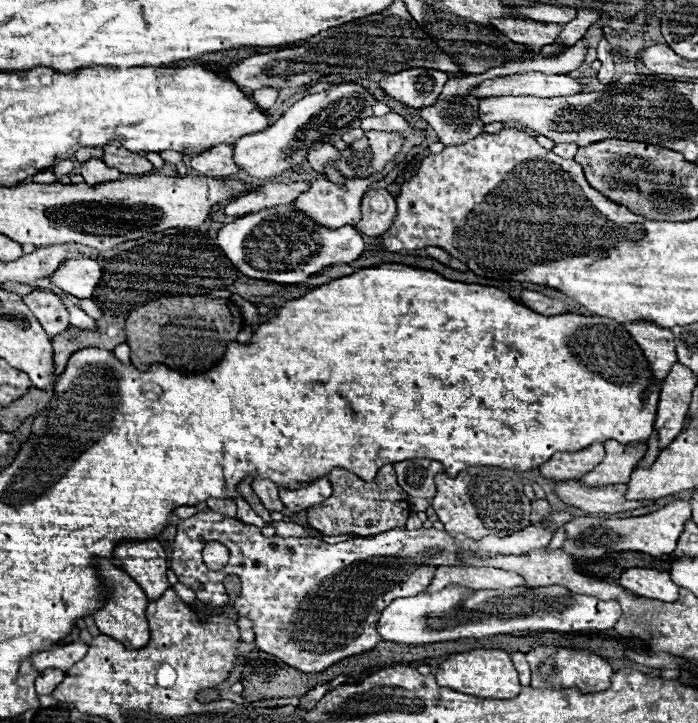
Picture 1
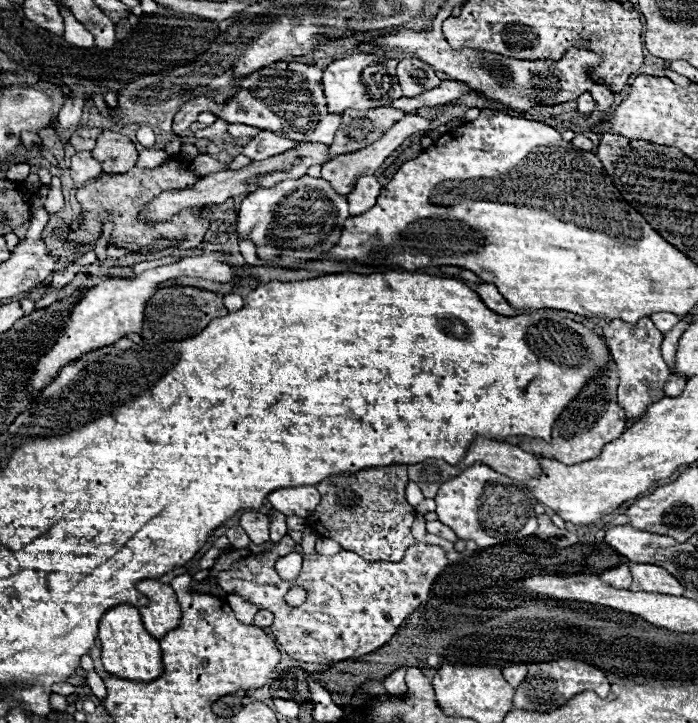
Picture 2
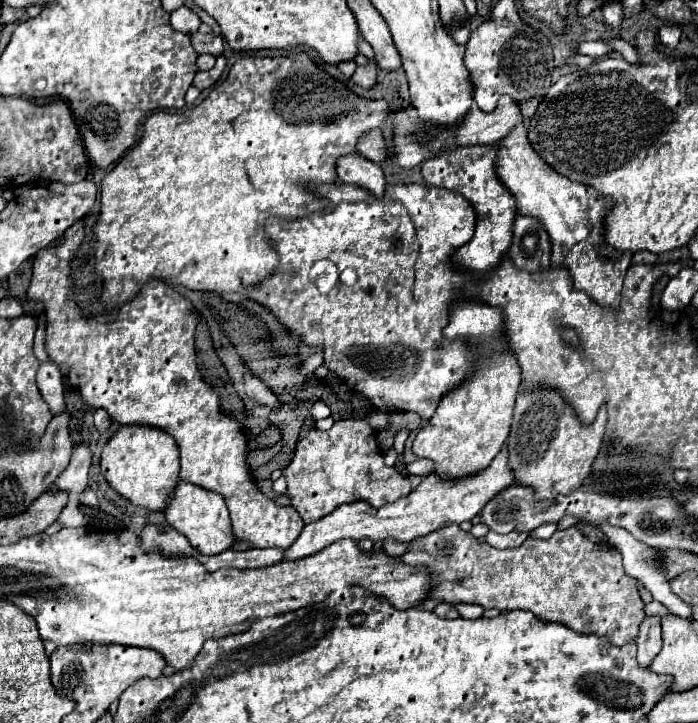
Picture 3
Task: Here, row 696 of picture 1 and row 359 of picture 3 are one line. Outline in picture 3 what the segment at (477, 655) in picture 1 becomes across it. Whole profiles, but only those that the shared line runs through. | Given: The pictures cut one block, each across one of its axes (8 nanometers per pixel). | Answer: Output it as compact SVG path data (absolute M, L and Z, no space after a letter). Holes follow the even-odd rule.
M460 300L452 306L450 324L444 328L448 340L464 336L478 352L478 370L456 390L444 396L430 418L418 432L412 452L418 458L434 462L434 474L440 478L466 478L490 466L494 456L502 450L512 424L514 400L520 386L520 368L506 348L502 336L502 312L472 300Z

